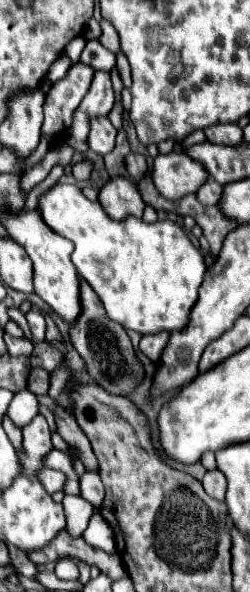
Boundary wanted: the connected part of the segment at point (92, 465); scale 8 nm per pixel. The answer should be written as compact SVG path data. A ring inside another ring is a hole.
M40 396L38 398L40 400L40 404L46 404L46 406L50 406L54 412L56 412L56 424L58 424L58 434L66 440L66 444L70 446L70 448L74 448L76 452L78 452L78 458L82 460L82 464L86 466L86 470L88 472L94 472L94 474L98 474L98 460L96 460L96 454L94 454L94 450L92 450L92 446L90 446L90 440L88 440L88 436L82 432L82 428L78 426L78 422L74 422L74 416L72 416L72 420L70 420L70 414L68 412L64 412L62 408L58 408L58 406L54 406L54 400L50 400L48 396Z

